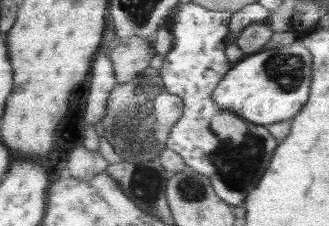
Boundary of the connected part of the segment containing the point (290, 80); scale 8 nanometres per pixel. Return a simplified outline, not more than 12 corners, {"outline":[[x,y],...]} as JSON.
{"outline":[[299,37],[232,64],[211,97],[267,127],[308,101]]}

